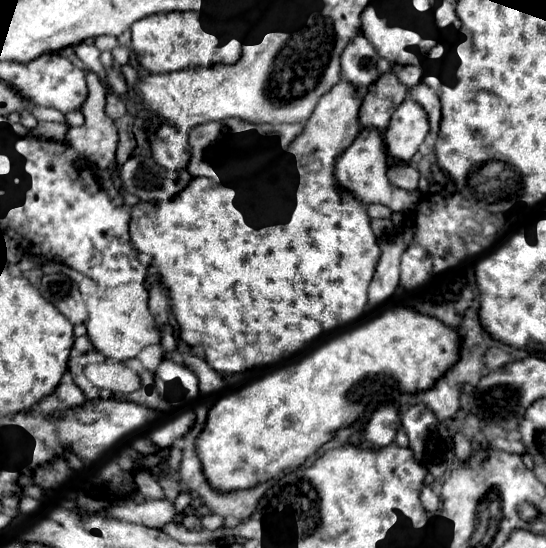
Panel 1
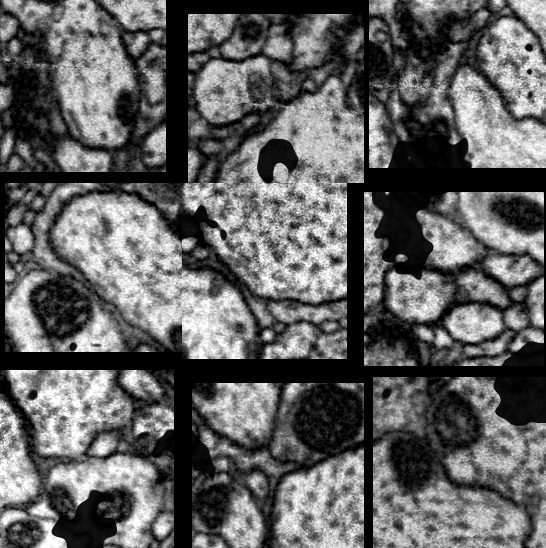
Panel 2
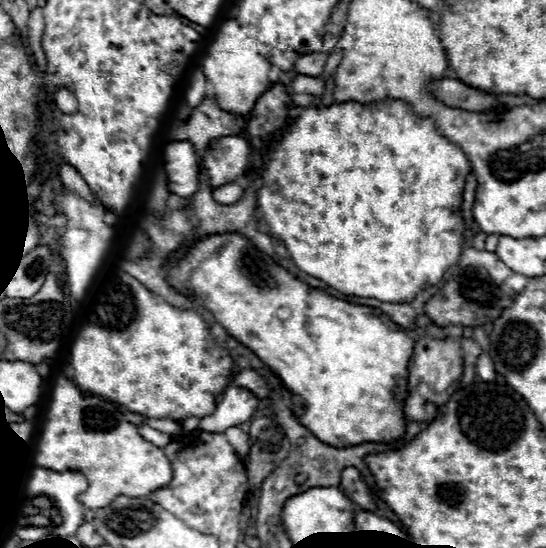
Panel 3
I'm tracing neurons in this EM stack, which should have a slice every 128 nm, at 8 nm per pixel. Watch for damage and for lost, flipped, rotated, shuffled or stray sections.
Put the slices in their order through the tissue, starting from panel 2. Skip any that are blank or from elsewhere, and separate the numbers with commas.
2, 1, 3

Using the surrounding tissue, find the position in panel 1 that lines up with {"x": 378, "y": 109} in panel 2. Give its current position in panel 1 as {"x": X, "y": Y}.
{"x": 194, "y": 185}

